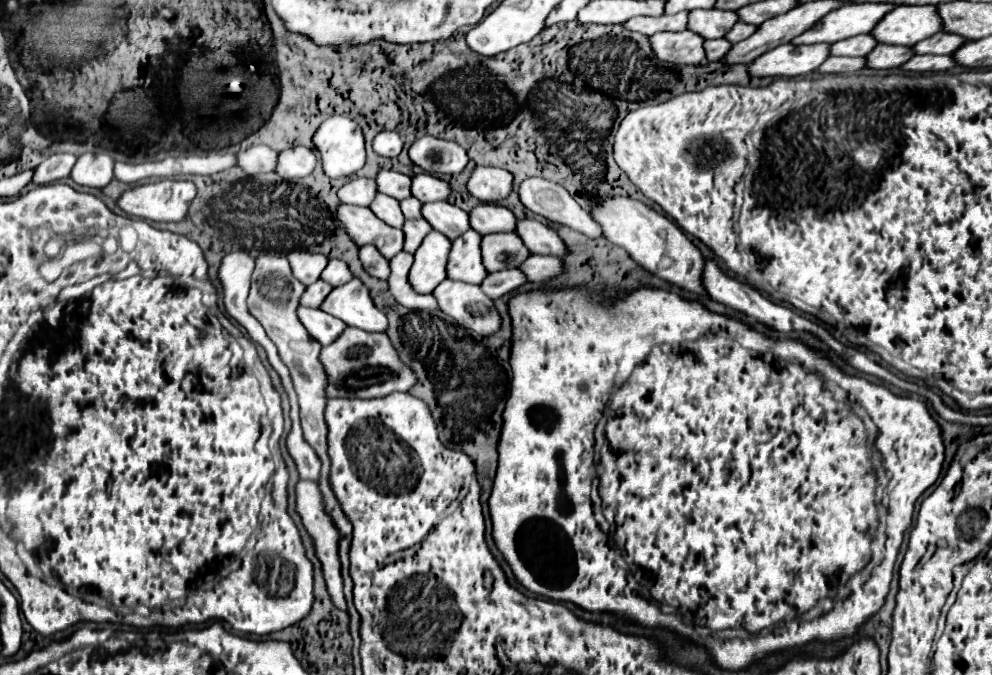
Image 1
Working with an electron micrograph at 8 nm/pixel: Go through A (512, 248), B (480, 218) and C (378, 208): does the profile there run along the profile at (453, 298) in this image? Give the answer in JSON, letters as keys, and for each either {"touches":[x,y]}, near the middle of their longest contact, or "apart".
{"A":"apart","B":"apart","C":"apart"}

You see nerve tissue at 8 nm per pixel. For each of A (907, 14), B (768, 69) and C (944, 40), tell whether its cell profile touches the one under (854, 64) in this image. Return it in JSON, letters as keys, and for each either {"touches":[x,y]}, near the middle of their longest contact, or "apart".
{"A":"apart","B":{"touches":[822,63]},"C":"apart"}

